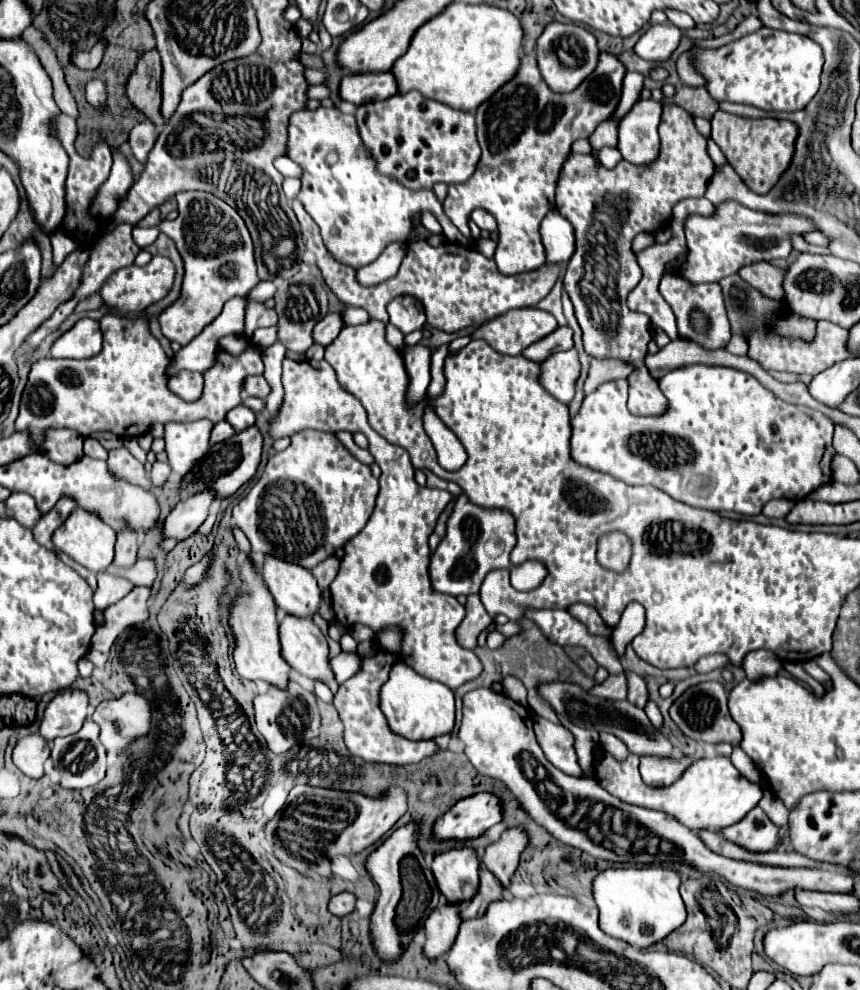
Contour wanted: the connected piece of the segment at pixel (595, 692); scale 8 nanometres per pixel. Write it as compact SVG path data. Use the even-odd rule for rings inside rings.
M623 674L609 676L603 684L593 686L589 690L589 694L595 696L595 698L605 698L605 700L625 700L627 698L627 682L625 682L625 676Z

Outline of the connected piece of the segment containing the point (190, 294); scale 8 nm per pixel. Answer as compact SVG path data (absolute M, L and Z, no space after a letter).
M179 192L177 204L179 216L173 222L163 220L157 228L175 242L185 274L179 298L159 314L158 322L165 338L185 346L213 322L229 298L245 296L259 278L247 226L229 204L209 192Z

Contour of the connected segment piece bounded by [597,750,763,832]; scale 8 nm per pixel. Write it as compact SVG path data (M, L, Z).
M607 750L601 752L601 758L597 760L599 766L605 772L605 788L621 798L627 804L635 804L641 808L651 808L651 810L661 810L673 818L677 818L683 826L689 826L691 830L713 830L721 832L727 826L737 824L739 820L745 818L749 810L753 810L763 792L757 784L751 784L747 778L743 778L737 768L731 764L729 758L719 756L719 758L703 758L693 762L677 782L665 788L653 788L647 786L641 780L639 774L639 757L629 753L627 760L617 760L613 754Z

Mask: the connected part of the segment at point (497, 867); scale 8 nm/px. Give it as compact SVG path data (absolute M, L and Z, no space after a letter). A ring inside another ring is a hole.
M511 828L503 832L501 842L487 846L485 854L481 856L481 866L493 872L493 876L497 876L505 892L509 892L511 876L517 868L519 854L523 852L525 846L527 846L527 834L521 828Z

